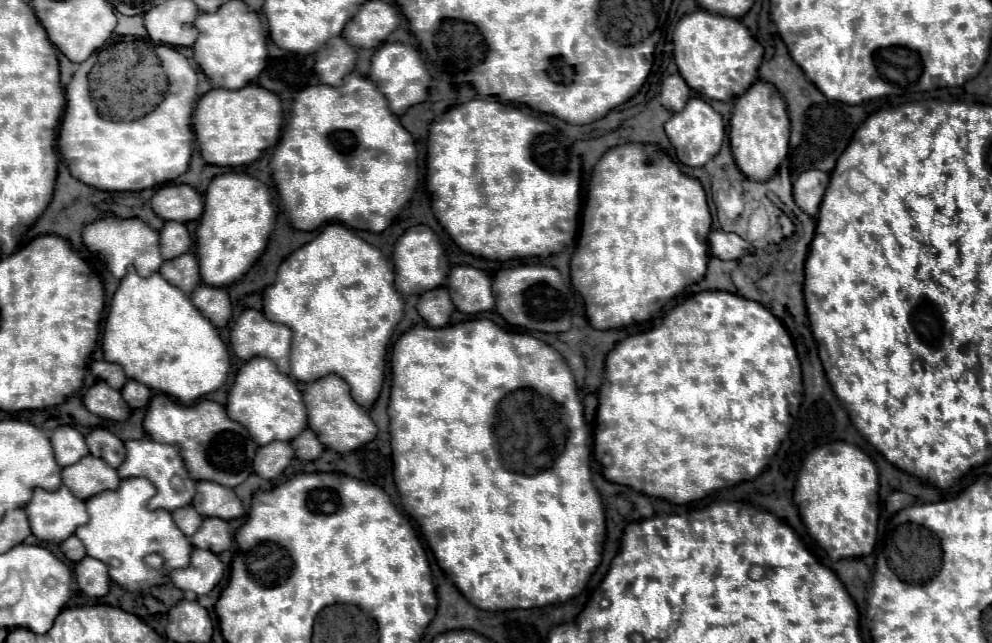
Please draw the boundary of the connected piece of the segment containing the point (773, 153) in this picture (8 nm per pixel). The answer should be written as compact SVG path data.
M757 81L747 93L737 97L733 117L729 121L731 151L739 171L751 181L767 181L787 155L789 147L789 117L785 101L781 99L775 85Z

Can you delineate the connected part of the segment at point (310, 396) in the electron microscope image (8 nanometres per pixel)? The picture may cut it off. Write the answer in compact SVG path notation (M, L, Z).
M327 375L313 383L303 385L303 399L309 415L309 429L321 439L321 443L339 455L347 455L363 443L369 443L377 435L377 425L371 421L369 411L353 403L347 383L337 375Z

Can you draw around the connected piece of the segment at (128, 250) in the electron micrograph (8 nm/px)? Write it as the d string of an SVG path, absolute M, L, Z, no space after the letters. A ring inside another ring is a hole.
M105 211L103 217L87 223L83 227L83 243L91 253L95 253L103 259L103 263L107 265L111 275L117 279L125 277L129 265L133 265L139 275L149 277L151 273L159 271L159 267L163 263L163 257L159 253L159 233L153 231L145 221L141 221L137 217L121 219L109 211Z

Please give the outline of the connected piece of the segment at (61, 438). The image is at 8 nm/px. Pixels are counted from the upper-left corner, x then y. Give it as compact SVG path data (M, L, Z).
M61 425L53 431L51 445L55 451L55 459L61 467L73 465L79 459L83 459L85 455L89 455L89 449L85 445L85 437L69 425Z

